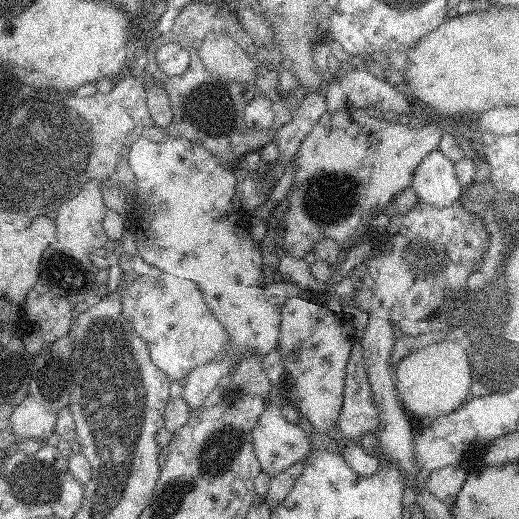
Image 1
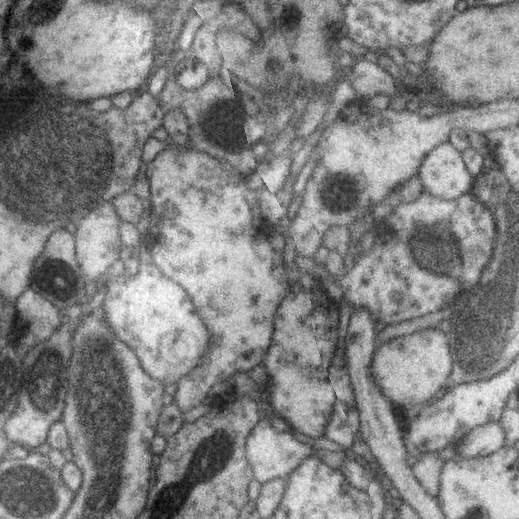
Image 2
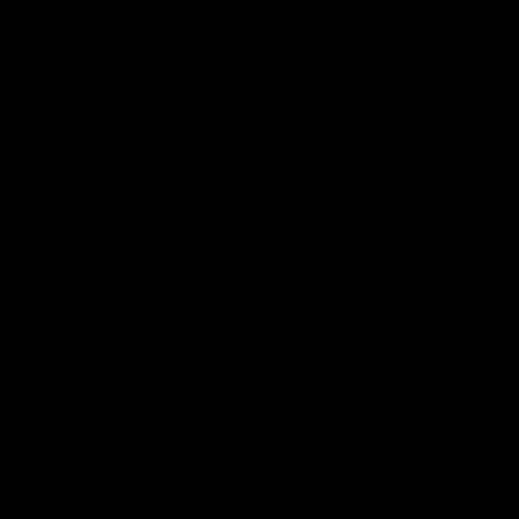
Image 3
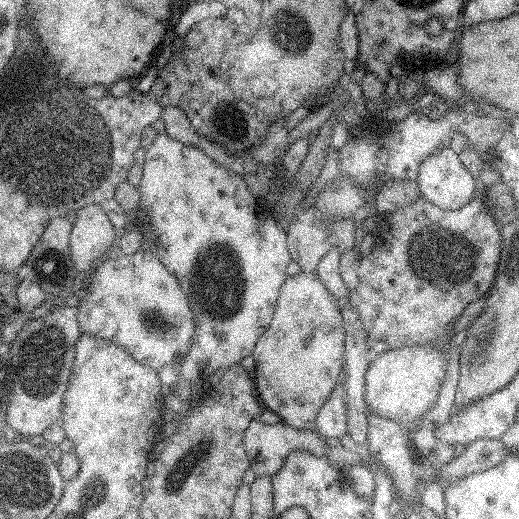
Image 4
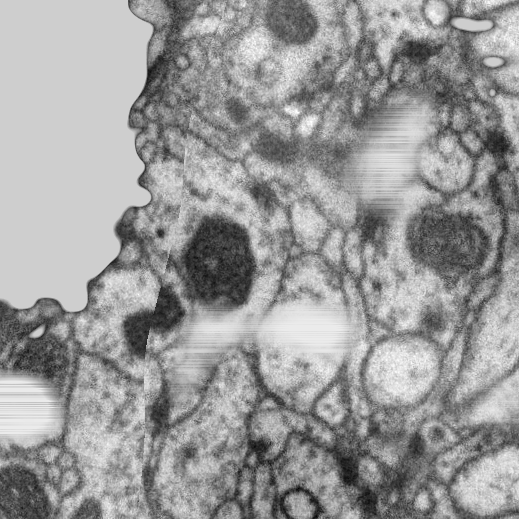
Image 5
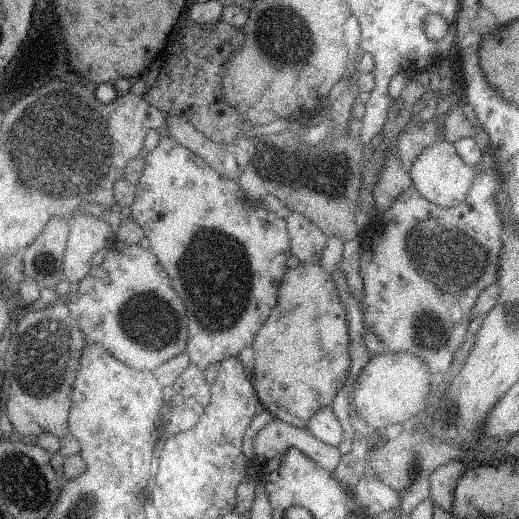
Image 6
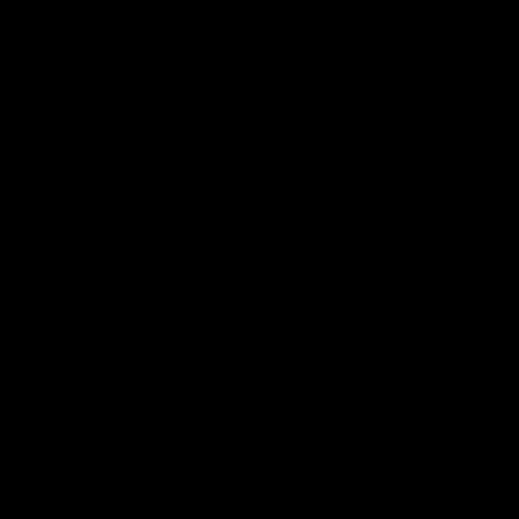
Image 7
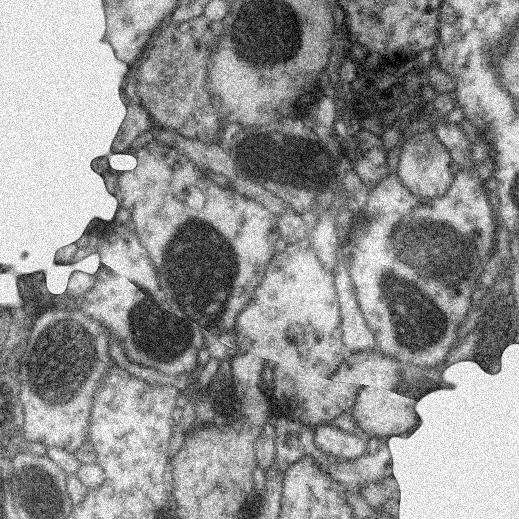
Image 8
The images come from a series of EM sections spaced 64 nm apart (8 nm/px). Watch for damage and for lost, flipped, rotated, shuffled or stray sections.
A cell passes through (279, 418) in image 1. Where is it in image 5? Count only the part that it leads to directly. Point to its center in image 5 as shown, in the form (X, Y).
(269, 429)

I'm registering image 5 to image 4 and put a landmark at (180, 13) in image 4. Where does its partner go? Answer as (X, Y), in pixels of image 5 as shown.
(178, 28)

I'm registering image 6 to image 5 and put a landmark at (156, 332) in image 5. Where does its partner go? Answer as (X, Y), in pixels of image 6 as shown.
(154, 347)

